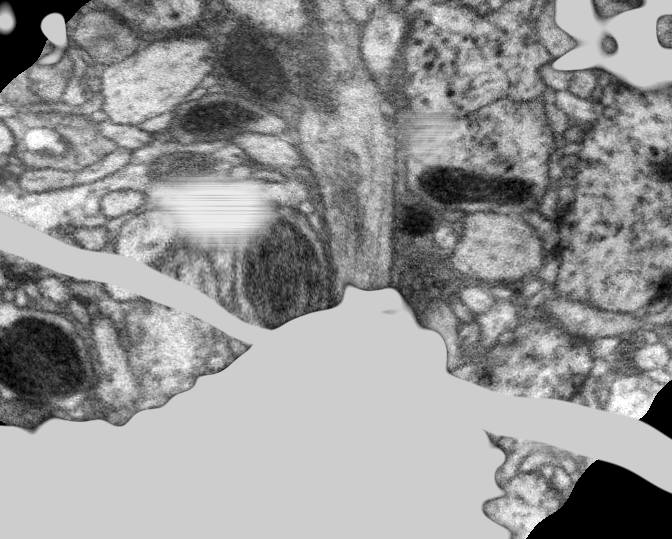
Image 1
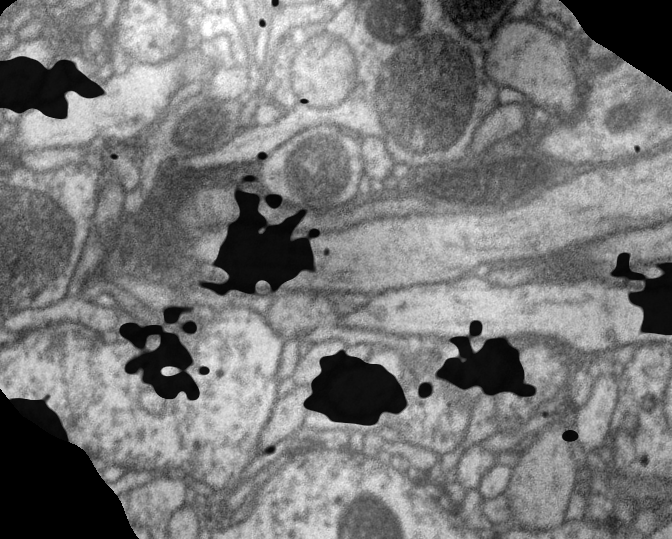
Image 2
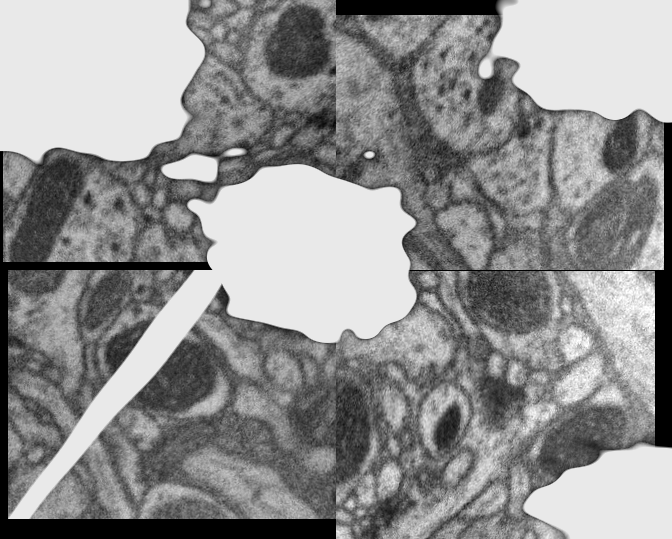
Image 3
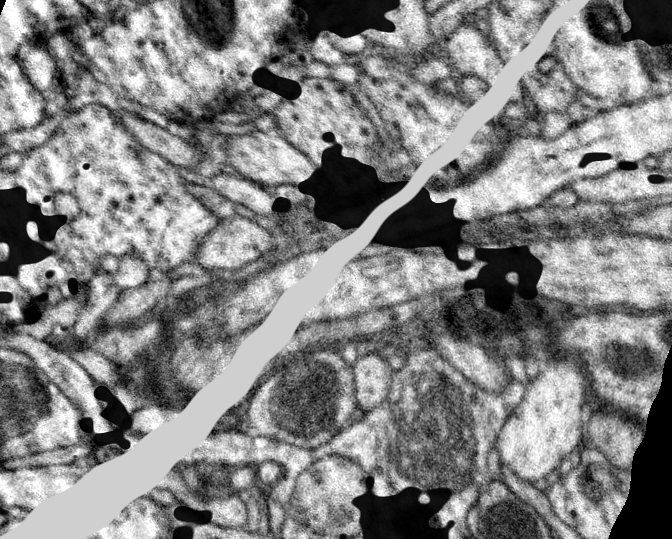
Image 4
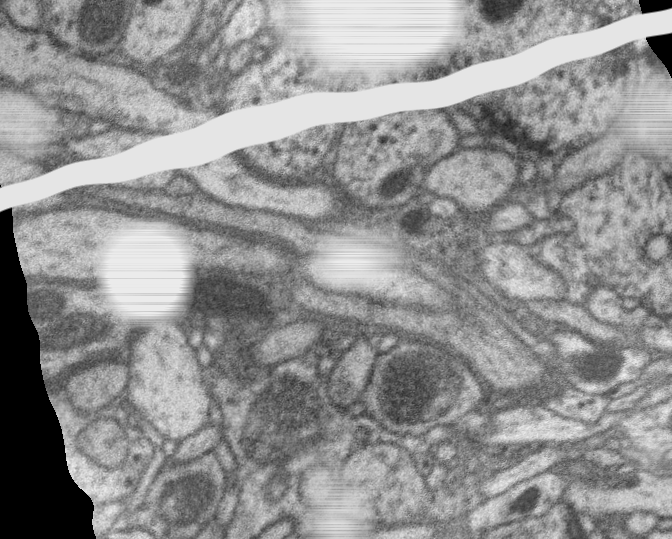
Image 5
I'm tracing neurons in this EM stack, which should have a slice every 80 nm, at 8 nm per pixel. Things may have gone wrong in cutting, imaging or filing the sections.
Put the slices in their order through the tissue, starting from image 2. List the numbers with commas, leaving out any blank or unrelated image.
2, 4, 5, 1, 3

